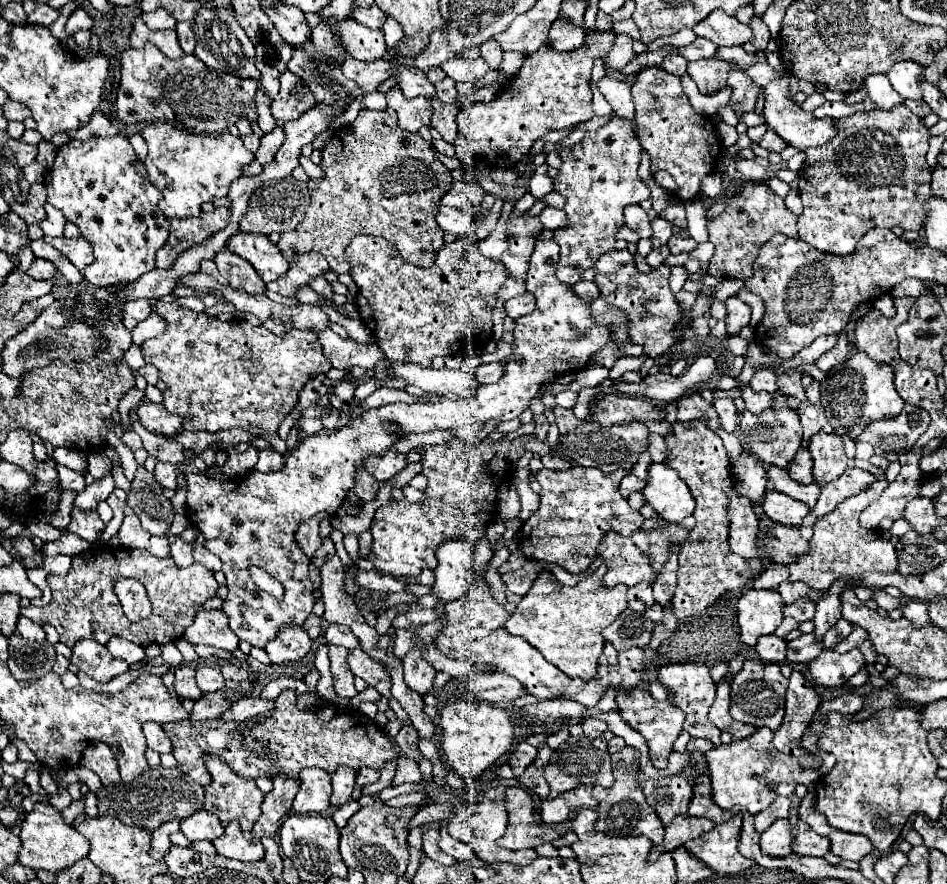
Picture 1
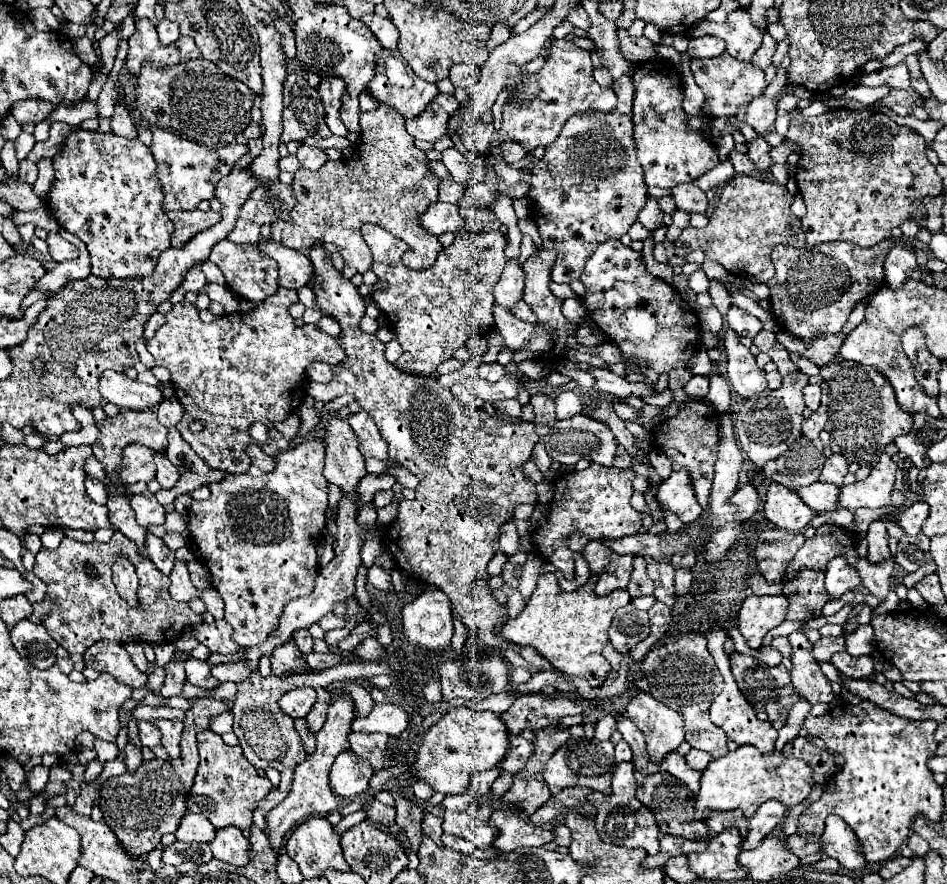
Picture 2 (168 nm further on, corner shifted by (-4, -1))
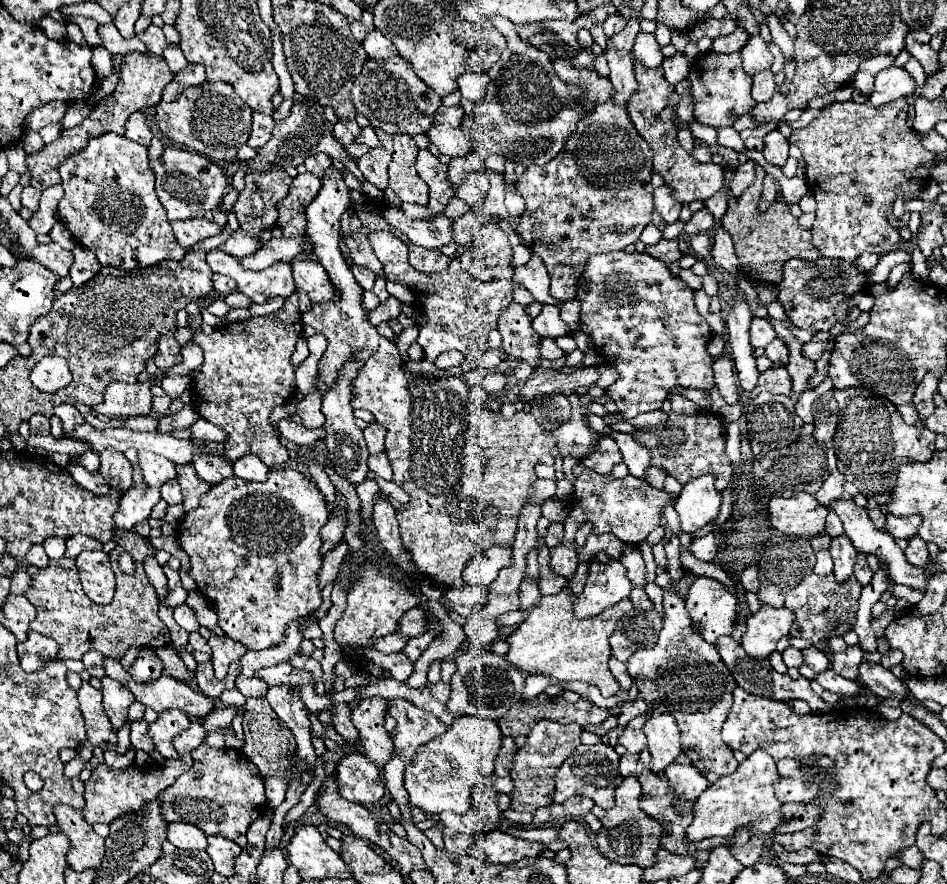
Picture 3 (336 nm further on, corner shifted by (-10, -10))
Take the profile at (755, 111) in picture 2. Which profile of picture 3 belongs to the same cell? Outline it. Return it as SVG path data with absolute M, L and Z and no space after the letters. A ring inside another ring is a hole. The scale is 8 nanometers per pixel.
M771 130L765 134L763 142L765 142L763 156L767 158L767 162L771 162L775 166L783 166L789 156L789 144L787 144L785 136L779 130Z

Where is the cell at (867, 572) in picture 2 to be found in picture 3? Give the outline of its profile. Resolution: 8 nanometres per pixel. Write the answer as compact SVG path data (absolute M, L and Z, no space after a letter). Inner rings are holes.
M859 554L859 556L857 556L857 564L855 564L855 578L861 582L861 586L867 586L867 584L871 582L871 576L873 576L873 572L871 572L871 568L867 566L865 556Z

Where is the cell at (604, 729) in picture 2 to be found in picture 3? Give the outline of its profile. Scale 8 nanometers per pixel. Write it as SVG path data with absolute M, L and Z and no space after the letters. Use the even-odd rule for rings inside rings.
M645 716L633 718L625 732L619 736L619 744L627 748L627 752L641 752L647 747L647 738L643 733L643 724L645 724Z

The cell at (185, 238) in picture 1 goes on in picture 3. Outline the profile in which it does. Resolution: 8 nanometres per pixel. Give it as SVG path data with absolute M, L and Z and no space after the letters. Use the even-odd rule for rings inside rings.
M193 218L193 220L177 220L171 224L177 242L183 248L191 248L195 242L209 238L209 236L219 236L221 234L221 226L207 220L207 218Z

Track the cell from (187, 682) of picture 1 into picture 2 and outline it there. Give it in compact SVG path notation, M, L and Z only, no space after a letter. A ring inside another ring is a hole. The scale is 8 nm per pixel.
M189 657L185 661L185 671L187 671L187 681L197 685L197 687L215 689L219 685L219 681L213 679L213 675L211 675L211 665L207 661L203 661L203 659Z

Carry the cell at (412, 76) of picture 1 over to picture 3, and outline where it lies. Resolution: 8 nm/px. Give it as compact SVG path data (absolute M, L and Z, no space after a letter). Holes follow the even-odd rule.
M391 56L387 60L367 60L361 74L353 82L351 92L357 112L365 114L371 120L371 126L383 128L389 134L425 134L433 120L435 112L441 106L441 98L413 72L411 62L401 56Z

